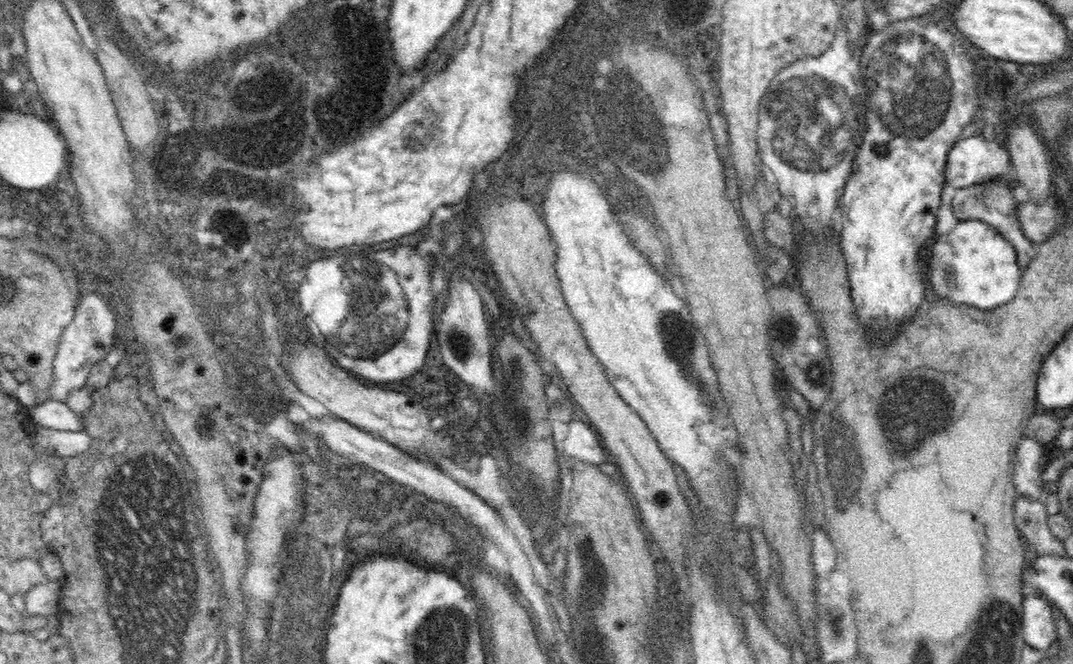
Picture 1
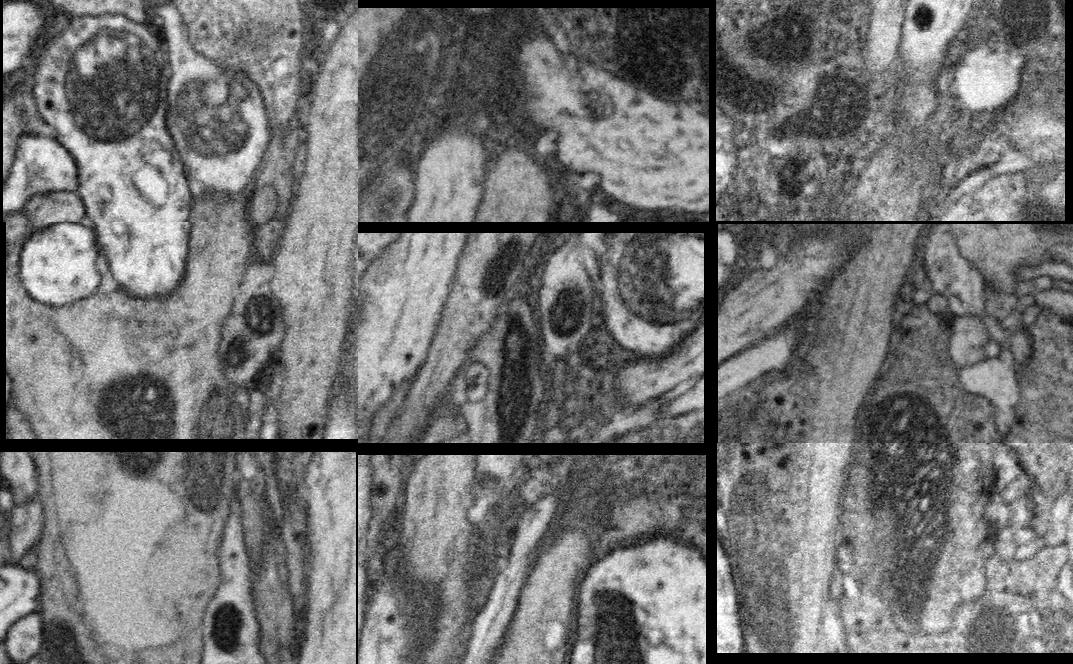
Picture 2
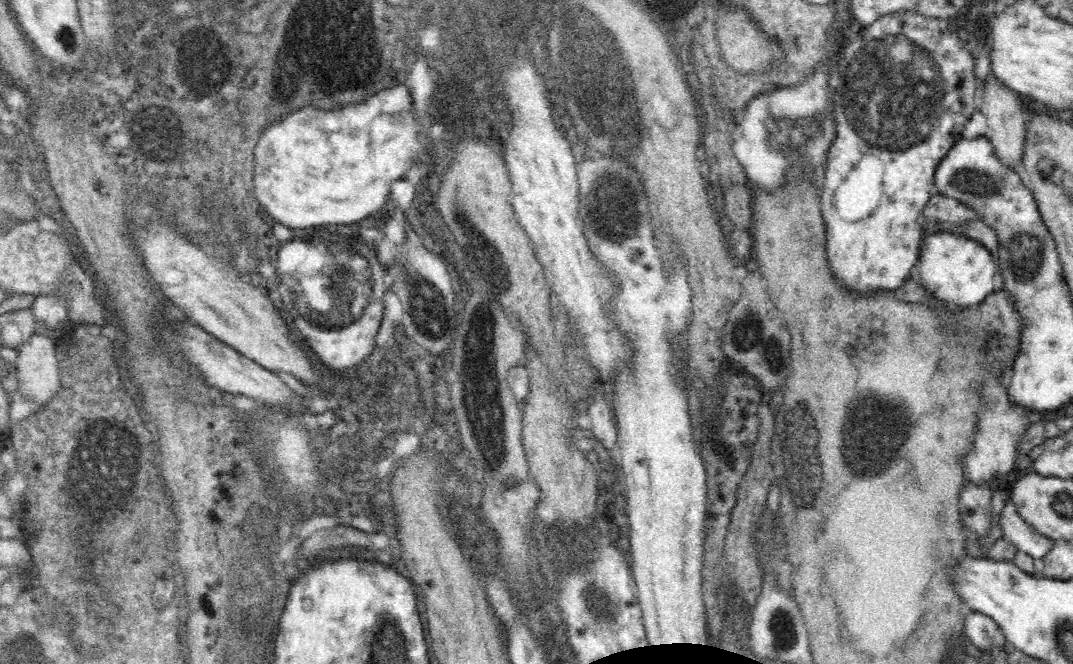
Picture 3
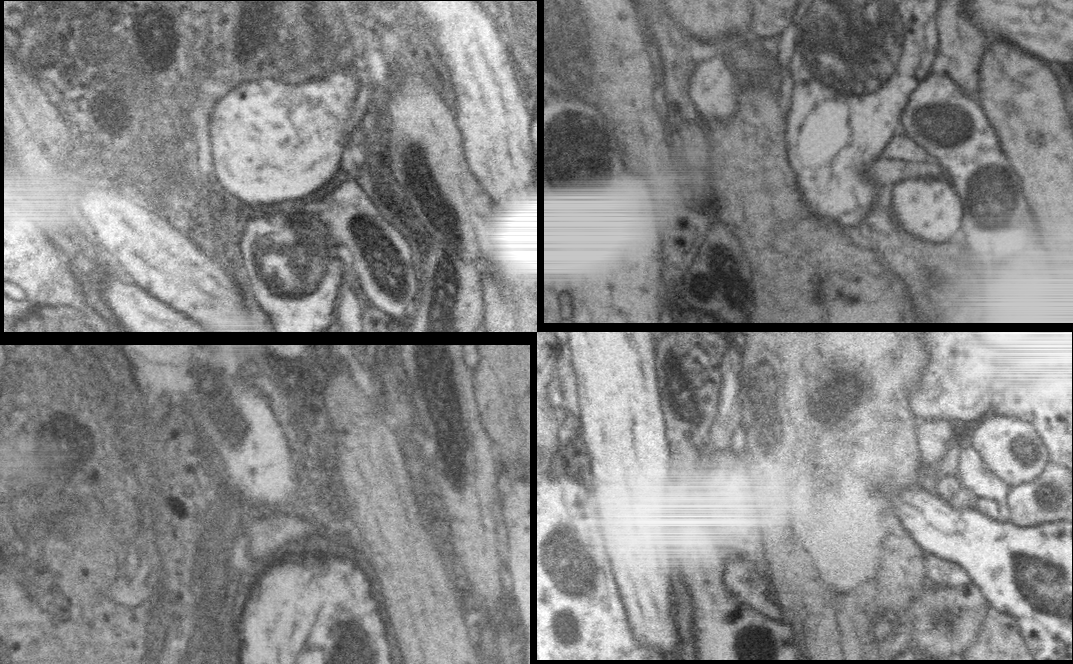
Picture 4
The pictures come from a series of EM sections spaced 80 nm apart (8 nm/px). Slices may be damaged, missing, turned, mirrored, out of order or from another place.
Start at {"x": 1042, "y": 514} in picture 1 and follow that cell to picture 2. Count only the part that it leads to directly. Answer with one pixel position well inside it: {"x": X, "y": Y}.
{"x": 25, "y": 520}

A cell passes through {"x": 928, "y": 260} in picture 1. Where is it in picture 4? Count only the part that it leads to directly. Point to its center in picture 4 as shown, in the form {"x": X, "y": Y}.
{"x": 927, "y": 208}

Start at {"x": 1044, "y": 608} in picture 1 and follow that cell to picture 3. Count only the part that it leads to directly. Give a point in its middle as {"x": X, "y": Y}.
{"x": 983, "y": 631}

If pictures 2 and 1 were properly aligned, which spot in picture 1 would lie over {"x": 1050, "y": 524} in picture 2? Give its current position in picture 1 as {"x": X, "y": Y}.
{"x": 7, "y": 610}

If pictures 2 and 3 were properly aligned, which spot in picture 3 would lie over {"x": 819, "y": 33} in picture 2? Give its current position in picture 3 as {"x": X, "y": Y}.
{"x": 175, "y": 57}

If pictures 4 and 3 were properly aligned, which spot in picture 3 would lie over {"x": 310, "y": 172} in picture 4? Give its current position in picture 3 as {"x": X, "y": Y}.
{"x": 350, "y": 201}

